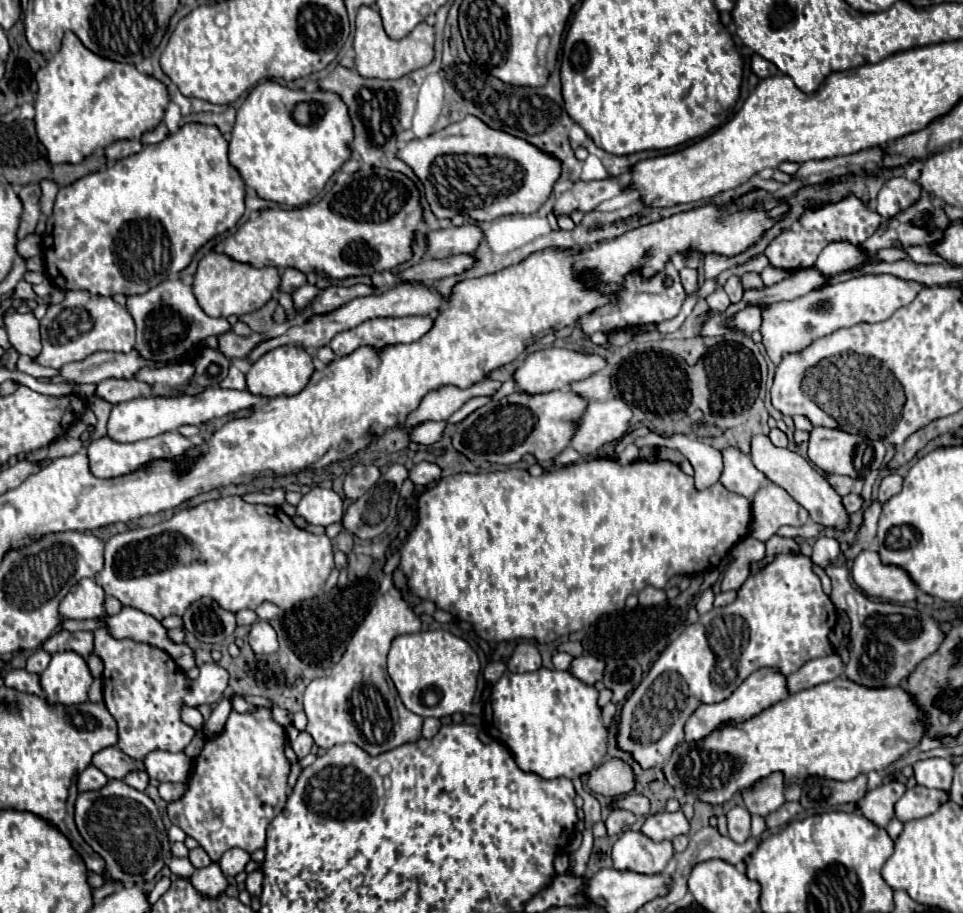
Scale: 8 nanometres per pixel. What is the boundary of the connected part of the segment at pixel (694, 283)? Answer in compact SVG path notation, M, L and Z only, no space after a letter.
M683 267L683 269L679 271L679 275L681 275L681 283L683 283L683 289L685 289L687 295L691 295L691 293L695 293L695 291L699 289L697 269L687 269L687 267Z

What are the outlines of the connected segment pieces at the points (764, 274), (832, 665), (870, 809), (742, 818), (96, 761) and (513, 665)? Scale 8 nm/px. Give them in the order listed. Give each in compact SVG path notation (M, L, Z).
M765 267L763 271L761 271L761 279L763 279L763 283L767 285L767 287L771 287L771 285L775 285L775 283L779 283L781 279L785 279L785 277L789 277L791 273L789 271L779 271L779 269L775 269L775 267Z
M831 651L825 657L807 661L797 673L789 675L787 685L789 685L791 693L797 693L797 691L803 691L803 689L833 681L833 679L837 679L841 675L841 671L843 671L841 655L837 651Z
M899 781L885 783L877 789L867 791L863 801L859 803L859 809L877 827L887 827L887 823L893 819L893 805L897 803L897 799L903 793L905 793L903 783L899 783Z
M733 807L727 813L727 827L729 837L735 843L745 843L751 837L751 815L745 807Z
M117 745L99 751L93 757L93 765L101 769L109 779L125 779L125 775L131 771L145 771L143 761L123 755L123 751L119 751Z
M523 641L517 645L507 669L513 673L523 673L523 671L535 671L541 667L541 653L535 647L533 641Z

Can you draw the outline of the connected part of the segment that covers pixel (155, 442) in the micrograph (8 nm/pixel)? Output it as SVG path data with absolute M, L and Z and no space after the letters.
M167 431L163 435L157 435L151 439L141 439L135 443L115 443L109 437L101 437L89 445L87 455L89 455L89 463L91 463L91 473L95 477L113 479L113 477L123 477L123 475L129 475L133 471L139 471L157 459L167 459L167 461L175 463L179 473L187 473L191 469L191 461L187 459L187 453L193 447L195 447L193 441L183 437L179 431Z

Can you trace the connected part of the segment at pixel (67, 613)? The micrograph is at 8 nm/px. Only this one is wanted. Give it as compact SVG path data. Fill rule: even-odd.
M81 579L61 601L59 613L65 619L97 619L105 611L105 591L93 579Z

